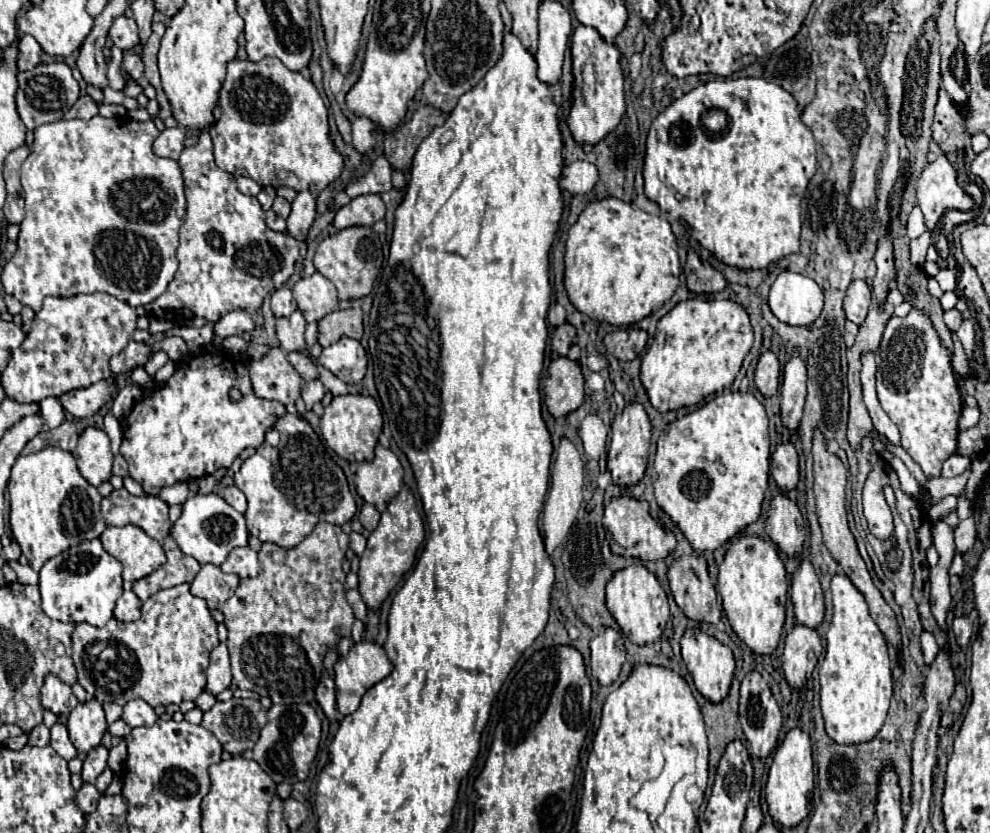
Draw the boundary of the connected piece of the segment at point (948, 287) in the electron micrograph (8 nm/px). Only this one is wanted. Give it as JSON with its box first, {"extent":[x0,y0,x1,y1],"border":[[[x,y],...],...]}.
{"extent":[936,269,956,291],"border":[[[948,269],[940,271],[936,275],[936,281],[942,291],[956,291],[956,277],[954,277],[954,273],[948,273]]]}

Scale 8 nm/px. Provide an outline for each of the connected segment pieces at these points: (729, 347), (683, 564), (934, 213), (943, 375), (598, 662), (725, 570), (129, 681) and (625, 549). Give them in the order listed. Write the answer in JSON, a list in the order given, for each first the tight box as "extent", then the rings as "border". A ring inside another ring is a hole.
[{"extent":[640,297,754,411],"border":[[[692,297],[686,301],[676,303],[658,323],[658,331],[654,337],[654,343],[650,345],[648,353],[642,357],[642,371],[640,379],[646,387],[646,393],[650,397],[650,403],[658,411],[678,409],[686,405],[696,405],[700,399],[704,399],[710,393],[722,391],[732,385],[734,377],[738,375],[744,357],[748,355],[754,341],[750,317],[746,309],[732,301],[732,299],[702,299]]]},{"extent":[668,555,722,623],"border":[[[682,555],[668,567],[670,591],[678,607],[694,621],[718,623],[722,609],[702,555]]]},{"extent":[916,155,974,231],"border":[[[940,155],[934,163],[930,163],[922,171],[918,179],[916,197],[928,231],[936,227],[944,211],[948,209],[970,211],[974,205],[972,197],[966,195],[962,187],[956,183],[956,171],[944,155]]]},{"extent":[876,309,962,477],"border":[[[912,309],[908,317],[890,317],[884,329],[882,343],[878,347],[878,373],[876,373],[876,391],[882,409],[888,413],[892,423],[900,431],[900,445],[906,449],[906,453],[922,467],[926,477],[940,477],[942,463],[956,453],[956,437],[958,437],[958,417],[962,413],[962,401],[958,393],[956,379],[952,375],[950,357],[948,351],[942,347],[938,333],[934,331],[930,319]]]},{"extent":[590,627,626,685],"border":[[[606,627],[600,635],[590,641],[590,673],[600,681],[600,685],[610,685],[618,679],[622,663],[626,661],[624,639],[612,627]]]},{"extent":[718,535,788,655],"border":[[[738,535],[736,541],[726,549],[724,561],[720,563],[718,589],[722,605],[734,633],[760,655],[768,655],[778,647],[780,633],[784,627],[788,579],[784,563],[778,557],[776,545],[764,541],[758,535]]]},{"extent":[72,585,218,705],"border":[[[188,585],[162,589],[142,605],[142,617],[132,623],[110,619],[104,627],[78,623],[72,633],[72,657],[78,671],[78,683],[98,701],[126,705],[130,699],[144,699],[148,705],[180,705],[196,697],[206,687],[208,655],[218,645],[217,623],[208,613],[206,601],[192,597]]]},{"extent":[604,495,676,559],"border":[[[620,495],[614,497],[604,511],[604,527],[612,535],[612,551],[624,557],[638,557],[638,559],[664,559],[668,553],[674,551],[676,547],[676,537],[674,533],[660,525],[652,515],[650,515],[650,505],[644,499],[634,499],[630,495]]]}]

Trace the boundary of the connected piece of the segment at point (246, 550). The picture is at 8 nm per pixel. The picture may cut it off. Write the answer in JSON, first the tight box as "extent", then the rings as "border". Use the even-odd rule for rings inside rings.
{"extent":[220,547,260,577],"border":[[[236,547],[220,567],[224,573],[234,573],[238,577],[256,577],[260,573],[258,553],[250,547]]]}

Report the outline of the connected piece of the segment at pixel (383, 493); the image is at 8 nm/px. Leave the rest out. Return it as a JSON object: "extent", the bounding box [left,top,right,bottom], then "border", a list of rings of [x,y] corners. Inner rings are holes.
{"extent":[356,445,402,513],"border":[[[376,445],[376,457],[372,461],[362,461],[356,471],[356,491],[382,513],[402,489],[402,475],[398,457],[390,449]]]}

